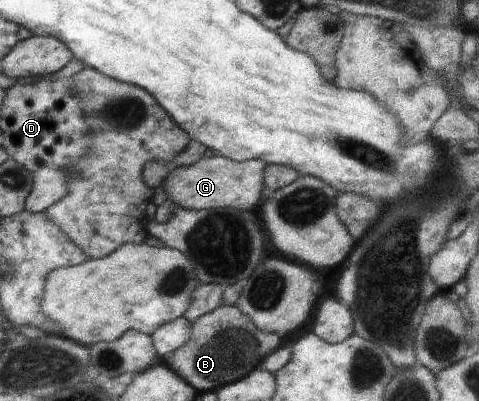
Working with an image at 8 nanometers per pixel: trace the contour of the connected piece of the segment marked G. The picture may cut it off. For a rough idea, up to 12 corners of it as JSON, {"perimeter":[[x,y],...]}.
{"perimeter":[[203,157],[169,170],[172,206],[256,213],[263,160]]}

